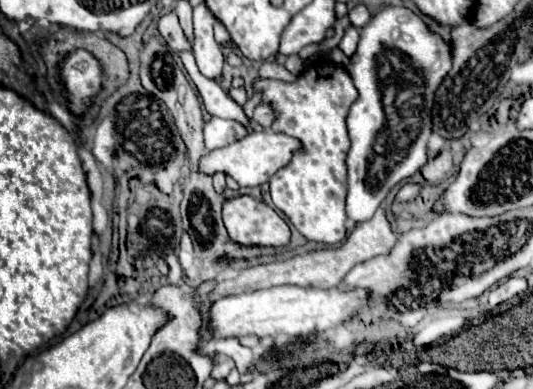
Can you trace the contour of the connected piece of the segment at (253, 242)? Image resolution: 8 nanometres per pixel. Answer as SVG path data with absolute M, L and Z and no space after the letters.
M235 195L223 201L223 221L233 243L247 247L287 247L291 241L289 225L261 199L253 195Z

